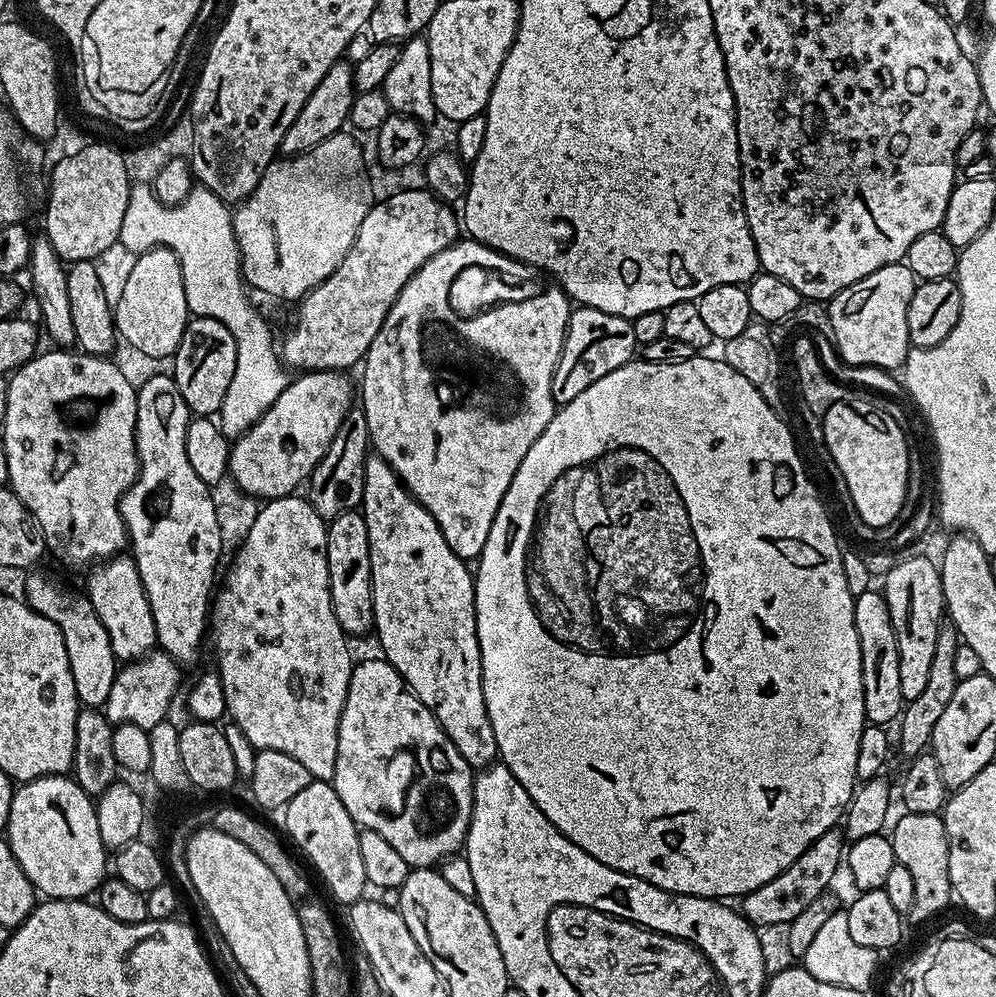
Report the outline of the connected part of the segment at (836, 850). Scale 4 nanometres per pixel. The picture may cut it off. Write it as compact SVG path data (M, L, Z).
M833 830L822 834L822 838L810 842L810 846L806 846L806 850L799 856L798 862L782 870L782 874L778 874L774 882L766 882L766 886L758 886L758 890L743 896L738 904L739 911L744 913L744 917L753 926L761 926L760 924L765 924L768 928L774 927L775 924L788 926L812 902L828 892L834 870L845 863L845 860L846 837L843 831Z

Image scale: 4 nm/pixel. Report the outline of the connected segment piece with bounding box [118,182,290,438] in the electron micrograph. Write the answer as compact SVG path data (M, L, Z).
M133 183L118 244L131 254L149 251L157 245L172 250L181 263L188 305L200 304L199 315L222 322L222 326L234 334L234 378L230 378L226 398L222 398L218 423L225 436L240 436L254 426L266 410L270 410L278 394L286 390L290 376L278 355L277 341L272 341L271 326L248 297L250 292L240 271L240 251L229 205L219 200L210 189L196 186L181 204L168 207L161 204L147 183Z

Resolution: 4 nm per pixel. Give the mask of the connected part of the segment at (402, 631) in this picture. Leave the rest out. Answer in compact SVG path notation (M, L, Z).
M370 454L366 458L364 467L364 489L362 490L364 499L362 511L366 530L370 534L370 578L372 579L372 601L374 602L374 636L380 639L380 648L383 659L388 661L394 670L398 670L400 677L408 683L408 689L426 705L434 714L434 718L442 726L442 730L454 742L458 754L467 762L468 767L473 770L483 770L497 759L496 743L494 742L494 726L490 726L490 714L486 714L486 698L482 690L482 662L480 661L480 647L478 646L478 630L476 629L476 581L466 570L464 560L454 550L450 550L450 545L446 543L446 538L442 538L442 530L438 522L424 507L409 494L404 483L398 478L396 471L382 457Z

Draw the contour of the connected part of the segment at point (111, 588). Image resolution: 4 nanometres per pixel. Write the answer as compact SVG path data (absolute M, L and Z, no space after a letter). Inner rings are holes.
M117 554L97 563L88 574L86 595L110 636L117 661L131 662L148 655L157 647L154 614L150 614L150 602L146 602L146 590L142 578L138 578L138 566L131 555Z

